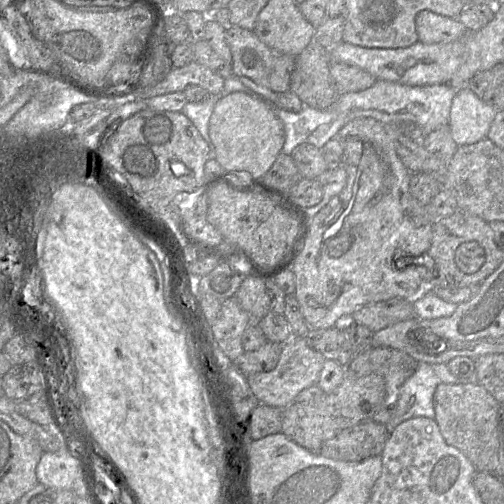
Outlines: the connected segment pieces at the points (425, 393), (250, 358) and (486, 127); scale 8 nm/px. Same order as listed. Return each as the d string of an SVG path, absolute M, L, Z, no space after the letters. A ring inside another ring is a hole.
M419 362L415 373L400 387L395 412L385 424L389 432L411 418L435 419L433 396L439 383L441 381L435 374L432 365Z
M267 341L255 351L244 351L233 362L246 376L272 371L279 361L282 345Z
M467 87L459 89L448 122L455 143L464 146L486 139L497 111L492 102L481 100Z

